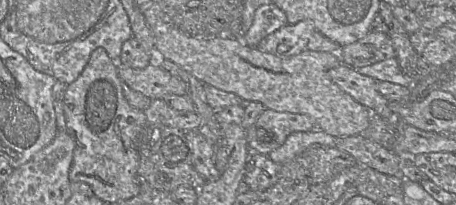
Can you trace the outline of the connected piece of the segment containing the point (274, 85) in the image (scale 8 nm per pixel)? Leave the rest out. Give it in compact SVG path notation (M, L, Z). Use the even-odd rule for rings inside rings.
M172 25L163 33L155 34L155 55L159 59L174 62L204 85L237 95L243 103L260 102L265 109L308 115L314 119L316 128L334 137L359 135L369 125L370 110L341 90L328 75L330 69L341 64L337 52L305 50L290 57L272 55L256 47L250 47L242 39L236 39L230 35L219 35L212 39L197 39L182 33Z

